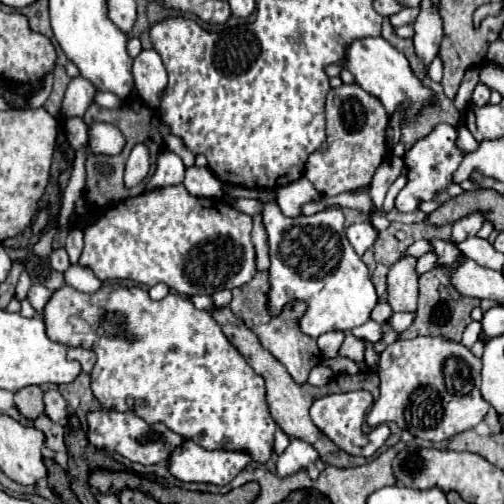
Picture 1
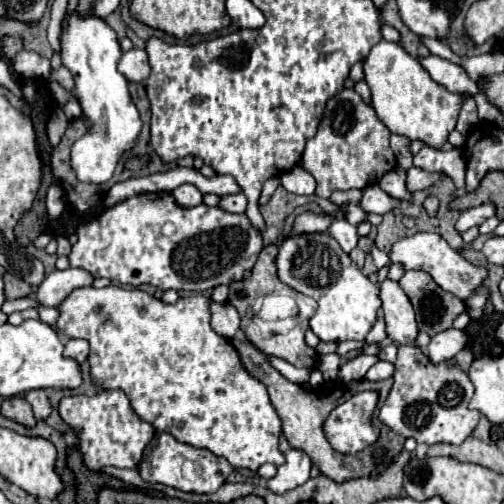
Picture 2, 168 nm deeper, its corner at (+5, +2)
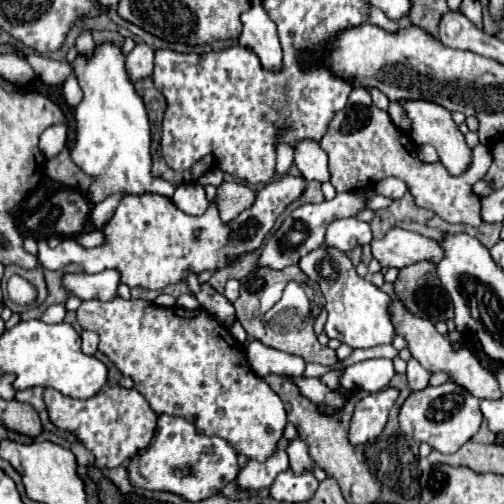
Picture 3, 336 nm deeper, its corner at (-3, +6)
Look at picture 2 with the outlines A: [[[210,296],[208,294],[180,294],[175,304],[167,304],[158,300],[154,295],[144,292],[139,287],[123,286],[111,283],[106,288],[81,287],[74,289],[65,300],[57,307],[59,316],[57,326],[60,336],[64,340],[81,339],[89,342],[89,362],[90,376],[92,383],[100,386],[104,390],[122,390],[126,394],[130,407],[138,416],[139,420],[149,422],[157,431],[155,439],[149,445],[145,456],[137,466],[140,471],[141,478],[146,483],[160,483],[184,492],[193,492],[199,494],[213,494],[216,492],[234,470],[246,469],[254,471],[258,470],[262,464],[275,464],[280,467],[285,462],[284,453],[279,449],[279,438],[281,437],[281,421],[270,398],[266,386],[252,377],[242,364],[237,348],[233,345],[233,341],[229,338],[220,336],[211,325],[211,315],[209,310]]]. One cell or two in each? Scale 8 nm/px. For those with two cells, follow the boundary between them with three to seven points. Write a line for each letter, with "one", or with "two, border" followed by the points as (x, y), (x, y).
A: two, border (158, 433), (165, 431), (179, 441), (209, 449), (223, 457), (235, 469)

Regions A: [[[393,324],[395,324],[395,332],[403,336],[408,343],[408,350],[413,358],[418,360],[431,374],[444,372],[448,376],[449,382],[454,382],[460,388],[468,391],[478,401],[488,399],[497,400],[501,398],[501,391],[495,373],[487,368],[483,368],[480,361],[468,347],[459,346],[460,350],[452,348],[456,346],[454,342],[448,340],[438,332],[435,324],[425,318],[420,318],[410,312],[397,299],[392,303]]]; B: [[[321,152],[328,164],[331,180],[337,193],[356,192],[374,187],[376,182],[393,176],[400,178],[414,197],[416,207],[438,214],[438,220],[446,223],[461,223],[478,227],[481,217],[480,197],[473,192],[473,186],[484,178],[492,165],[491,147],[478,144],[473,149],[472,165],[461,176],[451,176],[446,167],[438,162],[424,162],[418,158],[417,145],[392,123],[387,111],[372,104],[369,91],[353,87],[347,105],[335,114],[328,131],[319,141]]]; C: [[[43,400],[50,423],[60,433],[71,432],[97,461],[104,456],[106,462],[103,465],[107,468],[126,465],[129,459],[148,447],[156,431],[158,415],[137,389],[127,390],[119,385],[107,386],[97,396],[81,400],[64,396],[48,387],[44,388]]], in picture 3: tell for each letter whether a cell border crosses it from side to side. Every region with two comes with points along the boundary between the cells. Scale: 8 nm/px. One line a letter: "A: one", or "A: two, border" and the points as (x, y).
A: one
B: one
C: one

